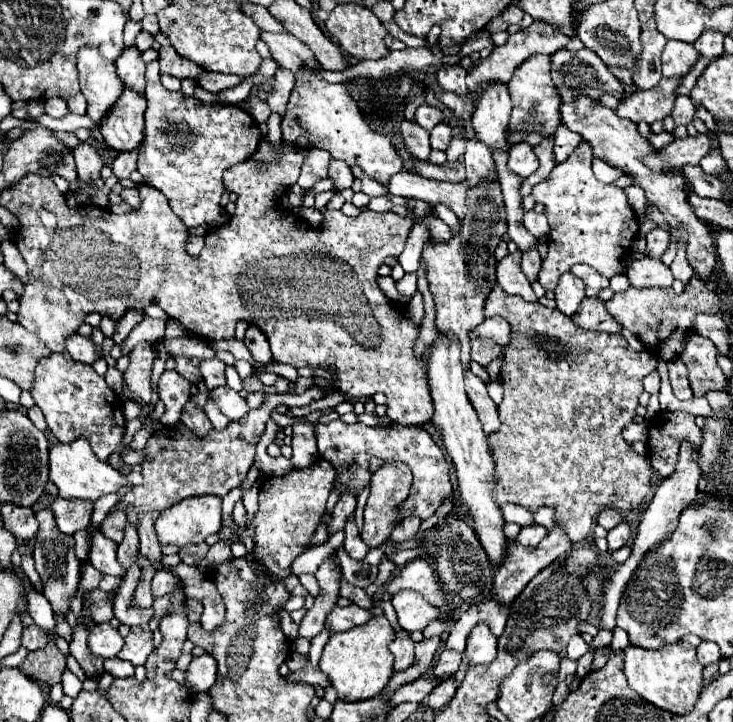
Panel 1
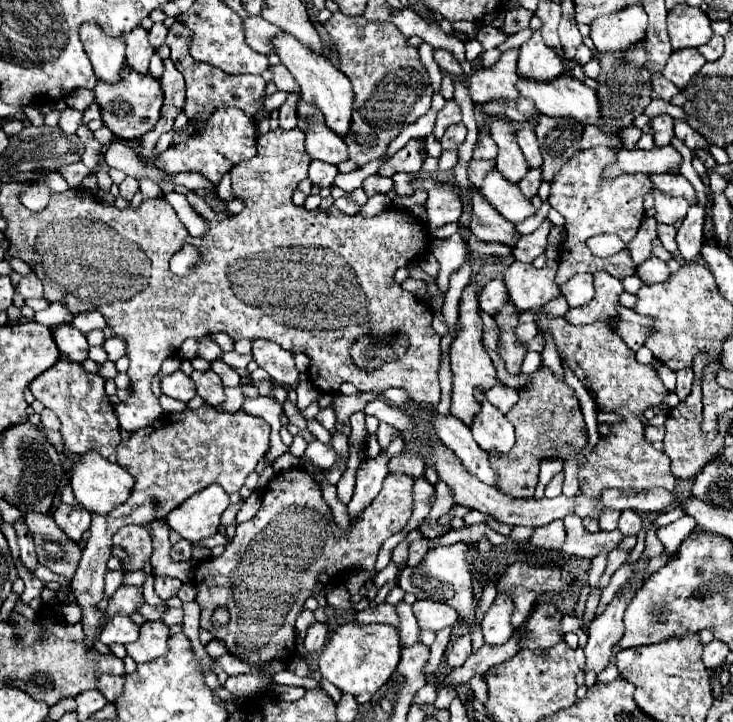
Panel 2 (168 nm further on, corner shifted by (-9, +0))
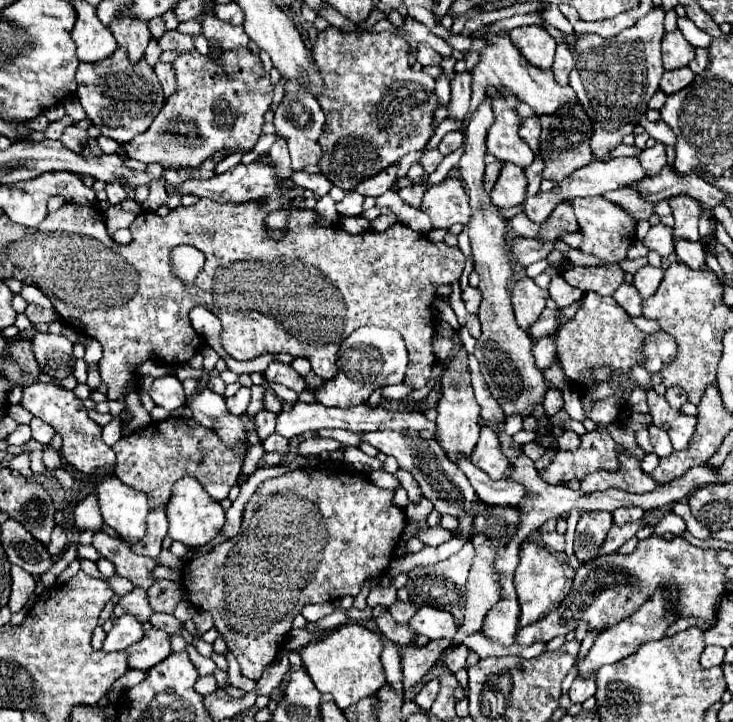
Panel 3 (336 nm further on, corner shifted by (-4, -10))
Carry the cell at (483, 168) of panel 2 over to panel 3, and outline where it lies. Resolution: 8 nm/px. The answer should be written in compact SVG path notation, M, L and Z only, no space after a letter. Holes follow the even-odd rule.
M493 162L493 164L489 164L489 166L487 166L487 170L485 170L485 190L487 190L487 192L491 192L491 190L493 190L493 186L495 186L497 178L499 178L501 166L503 166L501 162Z

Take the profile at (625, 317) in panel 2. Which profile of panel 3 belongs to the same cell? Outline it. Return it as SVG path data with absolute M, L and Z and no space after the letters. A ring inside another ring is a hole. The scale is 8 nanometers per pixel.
M659 332L655 336L647 336L643 350L645 350L645 364L643 366L651 374L661 372L665 366L669 366L669 362L673 362L673 358L677 358L677 344L665 332Z

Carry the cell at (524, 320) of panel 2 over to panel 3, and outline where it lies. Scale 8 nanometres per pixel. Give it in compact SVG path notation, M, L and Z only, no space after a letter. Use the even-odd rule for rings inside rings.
M545 308L543 314L541 314L541 318L531 326L533 328L531 330L533 340L539 340L543 336L553 334L559 328L559 320L561 320L561 310L549 310L549 308Z

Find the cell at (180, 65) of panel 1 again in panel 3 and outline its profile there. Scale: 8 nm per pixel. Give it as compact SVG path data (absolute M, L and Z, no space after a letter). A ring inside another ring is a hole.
M245 46L237 48L235 76L231 76L225 60L213 62L213 58L201 56L197 50L193 50L175 60L175 72L177 92L165 100L149 130L125 144L125 154L145 164L159 162L163 168L197 168L201 162L223 150L253 150L261 136L263 114L273 102L273 82L269 72L265 72L261 58ZM241 54L245 54L245 64L241 64Z

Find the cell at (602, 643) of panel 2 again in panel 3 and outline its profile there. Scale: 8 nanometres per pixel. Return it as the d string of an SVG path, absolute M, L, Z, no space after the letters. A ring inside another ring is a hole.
M589 676L589 678L575 678L571 690L569 690L569 698L573 704L583 704L587 698L591 698L595 694L595 676Z

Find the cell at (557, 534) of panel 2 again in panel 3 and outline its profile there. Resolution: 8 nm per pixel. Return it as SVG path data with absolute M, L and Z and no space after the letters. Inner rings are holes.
M553 530L553 532L543 532L541 536L543 536L545 546L549 546L553 552L561 554L565 550L565 538L563 538L563 534L559 534L559 532Z

